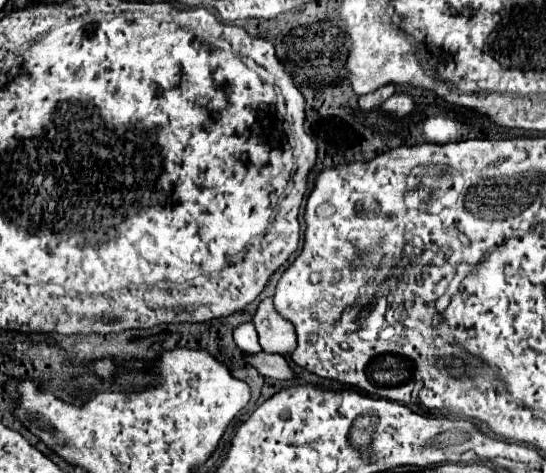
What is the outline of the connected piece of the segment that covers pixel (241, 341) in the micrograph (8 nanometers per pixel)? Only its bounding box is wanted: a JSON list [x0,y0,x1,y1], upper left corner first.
[233,321,261,353]

